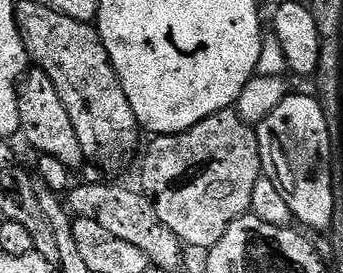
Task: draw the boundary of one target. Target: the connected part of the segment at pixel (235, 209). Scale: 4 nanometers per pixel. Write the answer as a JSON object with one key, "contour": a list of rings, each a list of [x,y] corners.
{"contour":[[[234,109],[222,110],[180,134],[164,134],[150,139],[151,147],[143,158],[142,193],[151,199],[157,216],[165,228],[179,237],[179,241],[191,246],[210,248],[225,236],[229,224],[242,218],[251,209],[253,190],[263,174],[263,161],[259,151],[256,127],[246,122]]]}

